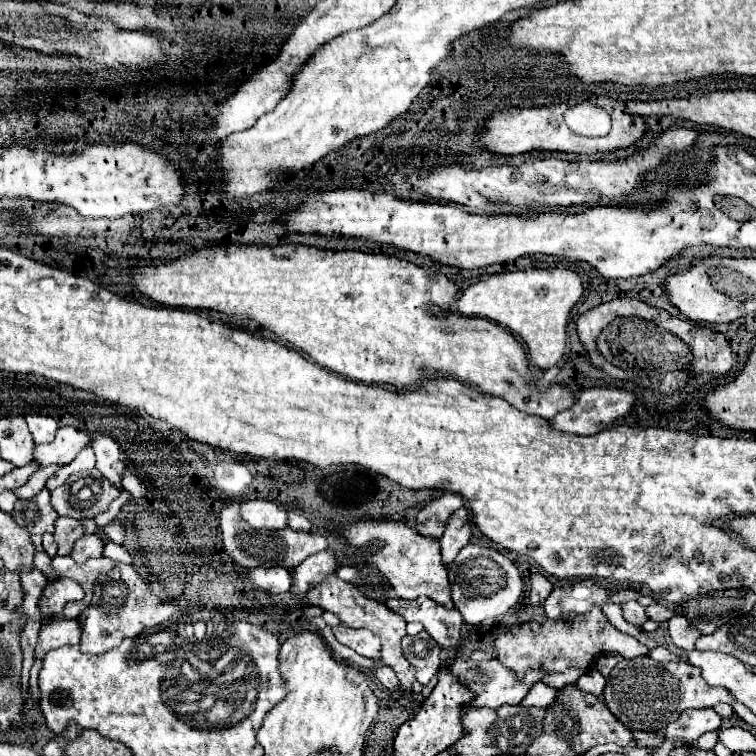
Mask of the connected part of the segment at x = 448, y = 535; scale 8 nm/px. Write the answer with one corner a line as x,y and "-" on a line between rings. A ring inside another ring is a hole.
461,507
457,513
453,513
453,517
449,519
441,541
441,555
443,555
443,563
449,565
459,551
469,543
471,539
471,517
467,513
465,507

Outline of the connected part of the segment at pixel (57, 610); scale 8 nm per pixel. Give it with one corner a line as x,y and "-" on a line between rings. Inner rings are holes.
47,585
41,597
41,613
43,613
43,623
49,617
59,617
63,619
63,605
67,601
77,601
81,599
81,587
79,585

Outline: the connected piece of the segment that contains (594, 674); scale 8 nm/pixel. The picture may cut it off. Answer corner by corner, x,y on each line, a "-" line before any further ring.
589,669
589,671
577,681
577,687
579,687
581,691
589,691
589,693
601,697
603,687
605,687
605,677
603,677
597,669

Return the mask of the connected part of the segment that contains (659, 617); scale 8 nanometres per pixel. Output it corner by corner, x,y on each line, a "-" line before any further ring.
653,603
649,607
645,607
645,613
649,619
657,621
657,623
663,623
663,621
669,621
673,617
673,611
669,611
665,605
661,603

